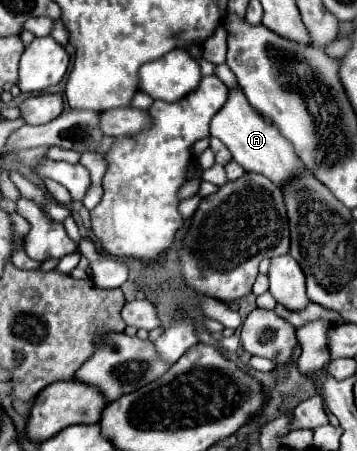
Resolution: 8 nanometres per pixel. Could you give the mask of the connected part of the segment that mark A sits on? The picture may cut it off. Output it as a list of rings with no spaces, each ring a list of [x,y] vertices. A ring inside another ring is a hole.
[[[240,88],[230,90],[230,96],[228,96],[228,102],[224,104],[224,108],[210,120],[210,136],[220,138],[226,144],[226,148],[232,152],[232,158],[246,172],[262,174],[262,176],[270,178],[278,188],[284,188],[288,184],[288,180],[292,180],[294,176],[300,176],[304,170],[298,156],[294,154],[292,144],[288,144],[288,140],[282,140],[278,128],[270,120],[260,116],[248,104],[248,100]]]

